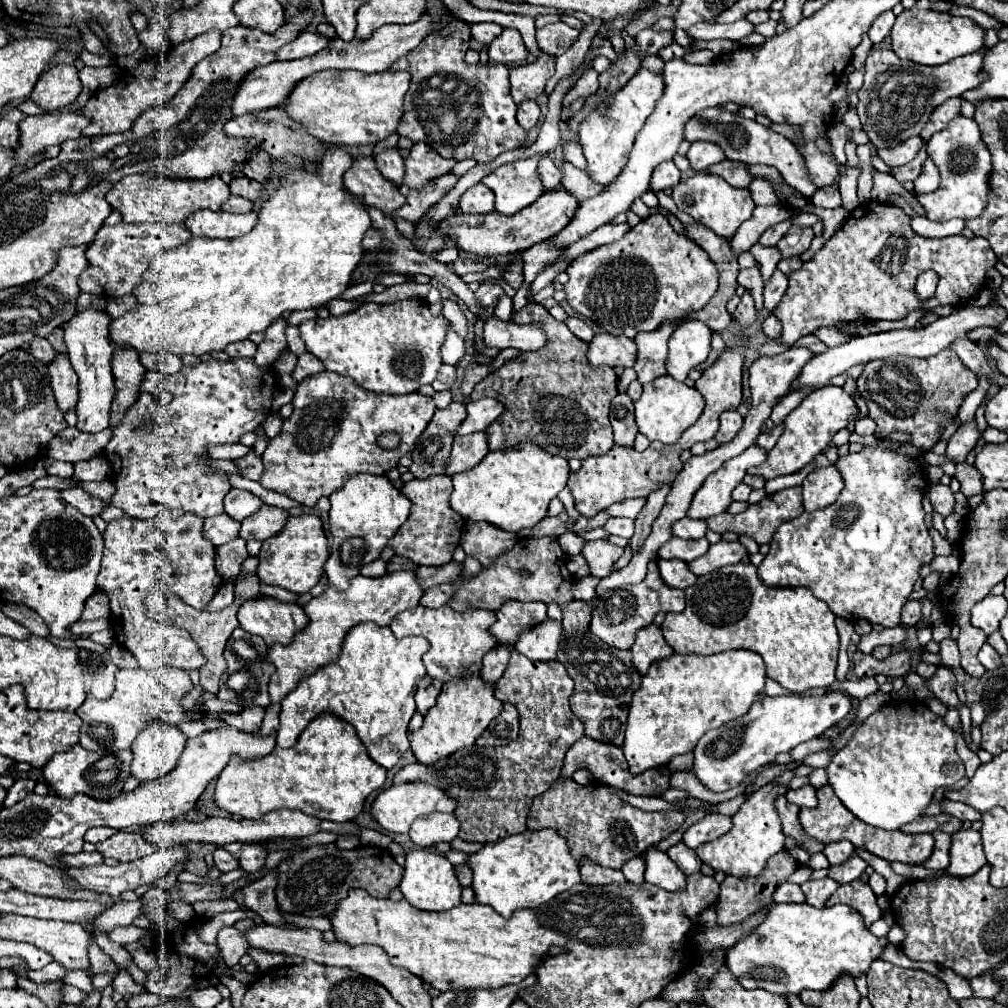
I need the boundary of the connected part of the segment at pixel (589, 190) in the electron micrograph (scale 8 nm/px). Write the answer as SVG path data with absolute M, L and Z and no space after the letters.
M564 161L560 165L560 171L562 171L562 187L566 187L570 193L574 193L580 201L586 201L590 197L594 197L596 193L600 193L604 187L594 183L584 171L576 169L572 163Z

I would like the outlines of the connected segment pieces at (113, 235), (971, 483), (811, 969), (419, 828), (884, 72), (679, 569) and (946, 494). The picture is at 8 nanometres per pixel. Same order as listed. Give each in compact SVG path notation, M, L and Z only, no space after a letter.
M120 223L120 225L104 225L98 233L94 243L90 243L88 249L88 269L80 275L80 289L92 295L100 295L106 299L112 297L124 297L130 295L134 291L134 287L138 287L142 283L142 275L144 271L150 267L150 261L160 253L160 251L168 251L180 245L186 245L190 241L190 233L186 229L184 223L174 223L174 225L166 225L166 223L144 223L144 225L136 225L136 223Z
M958 463L954 477L960 481L960 485L962 485L960 491L962 491L966 497L972 497L972 495L982 493L982 475L980 475L980 471L978 471L974 465Z
M782 903L770 907L764 921L726 951L726 967L744 989L798 995L804 989L828 989L840 973L866 973L886 943L886 937L874 937L848 905L816 909L808 903Z
M430 813L414 821L410 839L418 847L432 847L440 841L452 841L460 831L460 821L450 813Z
M982 47L976 53L970 55L962 55L956 57L954 61L948 61L944 65L938 67L926 67L926 65L918 65L912 61L902 61L896 57L894 51L888 49L874 49L868 59L866 59L866 73L864 73L864 85L858 91L858 117L862 121L862 129L868 133L870 141L880 149L886 145L898 145L898 141L906 141L908 137L920 135L920 131L924 129L926 121L930 119L930 113L942 105L946 99L950 97L960 97L962 93L978 87L982 81L986 81L986 73L982 73L984 69L984 55L986 55L986 47Z
M658 559L658 569L660 569L662 581L674 589L686 589L686 587L694 585L694 581L696 581L696 575L690 573L690 569L684 561Z
M942 483L930 485L926 489L926 497L930 499L934 511L938 511L940 515L948 517L954 511L954 493L950 491L948 485L942 485Z

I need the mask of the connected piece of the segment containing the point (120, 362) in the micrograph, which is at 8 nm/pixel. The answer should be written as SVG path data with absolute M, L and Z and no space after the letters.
M110 339L110 345L114 349L112 355L112 375L116 381L116 395L112 401L112 417L110 427L118 423L118 419L124 417L126 409L138 399L140 383L144 379L144 367L138 359L138 351L130 347L122 347Z

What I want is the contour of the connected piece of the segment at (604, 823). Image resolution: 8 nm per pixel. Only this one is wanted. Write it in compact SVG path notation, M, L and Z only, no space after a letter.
M566 779L554 783L546 793L534 797L528 813L528 829L554 829L568 841L570 853L578 865L582 865L582 859L590 859L596 865L620 869L626 861L642 855L650 845L656 845L674 833L684 819L686 813L682 809L658 813L640 811L598 783L578 785L574 779Z

